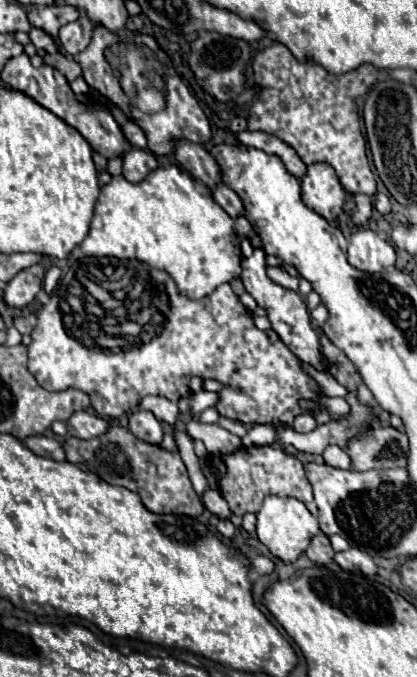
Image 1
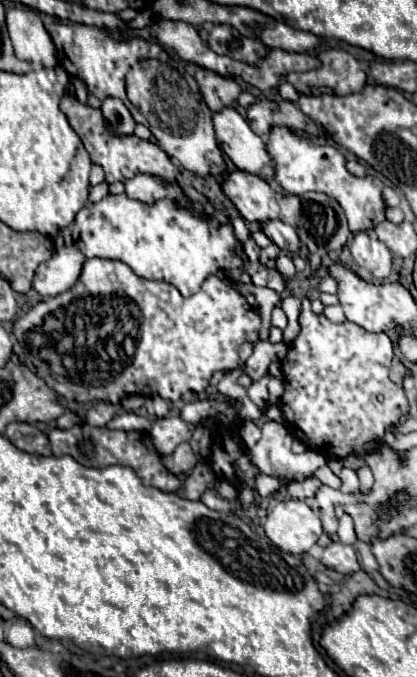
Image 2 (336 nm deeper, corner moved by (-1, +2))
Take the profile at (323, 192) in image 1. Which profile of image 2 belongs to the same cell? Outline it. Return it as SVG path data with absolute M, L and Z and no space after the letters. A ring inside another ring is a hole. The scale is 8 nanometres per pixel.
M273 128L267 142L267 150L277 162L275 180L283 186L283 190L295 196L305 192L323 192L329 198L337 200L347 216L349 230L353 234L363 230L367 232L385 220L385 202L381 198L383 182L375 176L355 178L353 174L349 174L345 168L345 156L335 146L331 144L319 146L305 136L289 132L287 128Z

